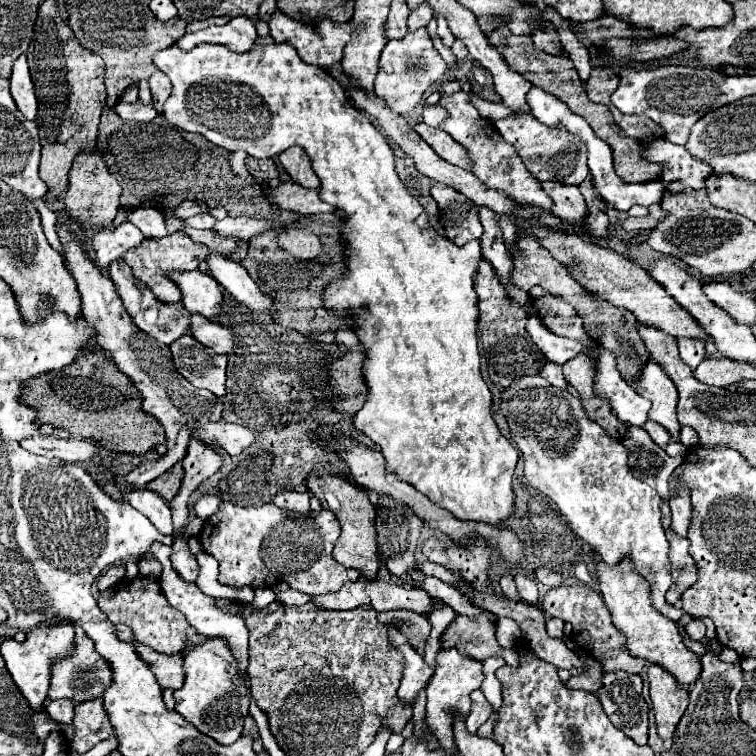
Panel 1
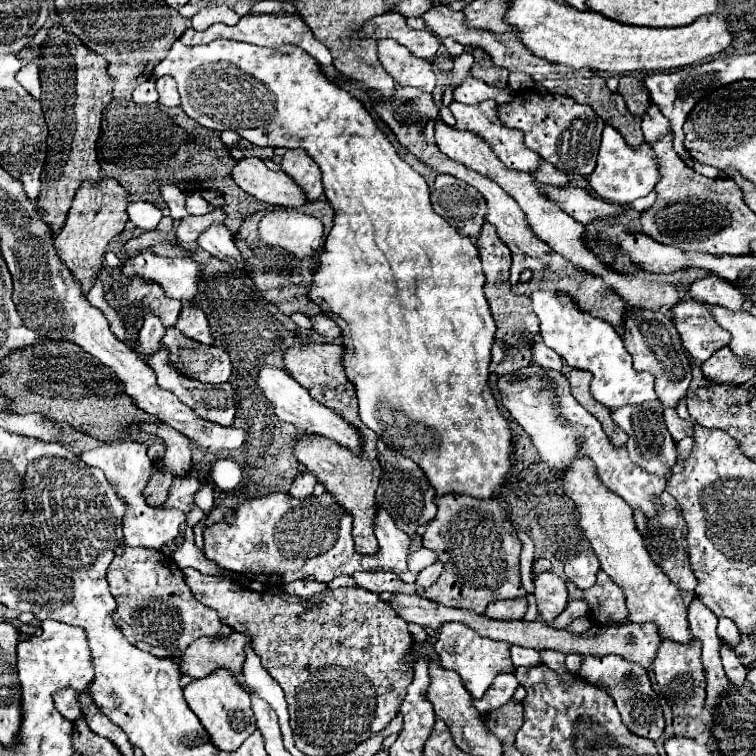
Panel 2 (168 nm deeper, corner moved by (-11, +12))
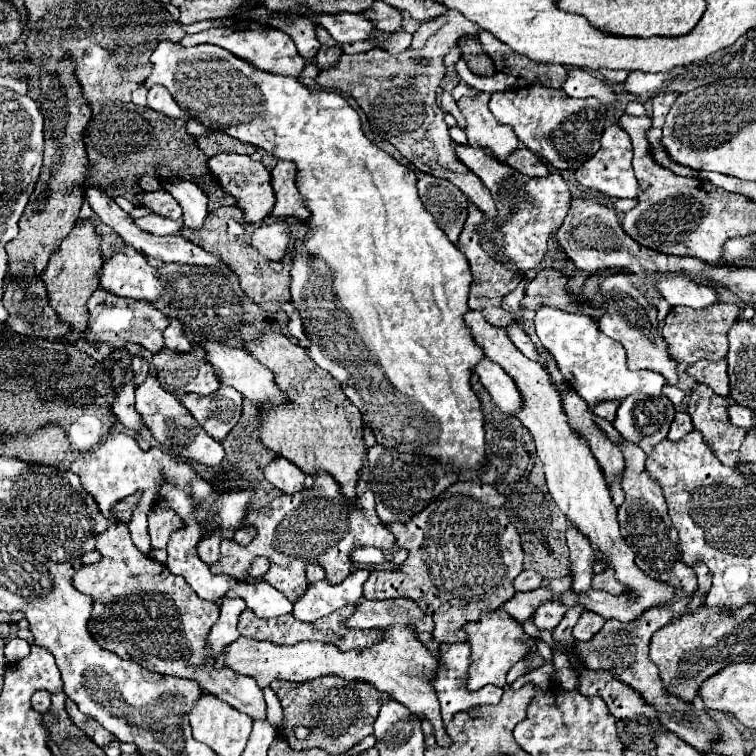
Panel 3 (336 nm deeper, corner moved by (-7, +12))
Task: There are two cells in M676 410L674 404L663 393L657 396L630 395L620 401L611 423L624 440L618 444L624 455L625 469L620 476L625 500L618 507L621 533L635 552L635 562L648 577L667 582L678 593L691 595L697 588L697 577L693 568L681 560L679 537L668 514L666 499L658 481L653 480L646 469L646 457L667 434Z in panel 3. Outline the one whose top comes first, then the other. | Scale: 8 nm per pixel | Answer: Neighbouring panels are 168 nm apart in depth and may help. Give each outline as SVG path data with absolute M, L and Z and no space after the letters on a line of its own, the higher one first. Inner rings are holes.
M663 393L657 396L630 395L620 401L611 423L626 441L636 444L636 447L641 448L648 455L659 442L667 439L675 414L674 404Z
M624 439L618 444L624 455L625 469L620 476L625 500L618 507L621 533L635 552L635 562L648 577L667 582L678 593L691 595L697 588L697 577L693 568L681 560L679 537L668 514L666 499L658 481L653 480L646 469L646 453L636 444Z

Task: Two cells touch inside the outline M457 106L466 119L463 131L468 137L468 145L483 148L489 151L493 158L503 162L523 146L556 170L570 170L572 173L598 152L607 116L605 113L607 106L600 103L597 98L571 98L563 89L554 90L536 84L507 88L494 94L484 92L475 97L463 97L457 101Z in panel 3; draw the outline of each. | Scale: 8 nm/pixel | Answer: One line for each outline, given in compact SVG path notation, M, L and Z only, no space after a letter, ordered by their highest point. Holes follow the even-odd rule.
M536 84L494 92L489 100L489 109L497 123L512 128L523 147L528 148L534 155L543 159L547 165L553 166L556 170L570 170L572 173L598 152L607 116L605 113L607 106L600 103L597 98L571 98L564 93L563 89L554 90Z
M486 92L475 97L463 97L457 101L461 115L466 119L464 132L468 145L489 151L493 158L506 161L522 146L512 128L499 124L490 112L491 94Z

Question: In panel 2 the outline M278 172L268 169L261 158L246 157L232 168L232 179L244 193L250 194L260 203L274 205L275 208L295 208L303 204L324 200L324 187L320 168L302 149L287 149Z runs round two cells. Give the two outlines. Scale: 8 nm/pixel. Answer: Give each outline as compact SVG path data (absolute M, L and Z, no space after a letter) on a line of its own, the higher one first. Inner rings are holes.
M287 149L281 161L280 168L306 193L308 203L324 200L320 168L306 155L305 150Z
M246 157L232 168L232 179L244 193L275 208L295 208L307 204L306 193L284 171L268 169L261 158Z

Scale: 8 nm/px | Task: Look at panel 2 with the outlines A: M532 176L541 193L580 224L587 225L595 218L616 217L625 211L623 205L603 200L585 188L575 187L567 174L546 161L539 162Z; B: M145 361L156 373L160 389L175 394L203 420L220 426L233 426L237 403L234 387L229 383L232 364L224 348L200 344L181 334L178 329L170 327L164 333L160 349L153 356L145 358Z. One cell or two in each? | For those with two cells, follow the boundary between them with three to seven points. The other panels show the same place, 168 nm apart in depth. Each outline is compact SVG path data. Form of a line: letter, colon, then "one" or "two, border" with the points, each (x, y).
A: two, border (537, 183), (557, 186), (564, 186), (570, 183)
B: two, border (161, 347), (167, 352), (168, 360), (184, 375), (213, 384), (228, 382)

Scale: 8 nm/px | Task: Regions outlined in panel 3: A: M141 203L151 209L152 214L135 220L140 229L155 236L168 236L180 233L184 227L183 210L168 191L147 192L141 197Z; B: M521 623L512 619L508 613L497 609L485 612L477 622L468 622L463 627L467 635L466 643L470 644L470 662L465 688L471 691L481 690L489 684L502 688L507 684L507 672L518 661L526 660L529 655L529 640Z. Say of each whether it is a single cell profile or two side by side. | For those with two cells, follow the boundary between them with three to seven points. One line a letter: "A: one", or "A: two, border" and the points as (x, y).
A: two, border (152, 213), (166, 217), (180, 219)
B: one

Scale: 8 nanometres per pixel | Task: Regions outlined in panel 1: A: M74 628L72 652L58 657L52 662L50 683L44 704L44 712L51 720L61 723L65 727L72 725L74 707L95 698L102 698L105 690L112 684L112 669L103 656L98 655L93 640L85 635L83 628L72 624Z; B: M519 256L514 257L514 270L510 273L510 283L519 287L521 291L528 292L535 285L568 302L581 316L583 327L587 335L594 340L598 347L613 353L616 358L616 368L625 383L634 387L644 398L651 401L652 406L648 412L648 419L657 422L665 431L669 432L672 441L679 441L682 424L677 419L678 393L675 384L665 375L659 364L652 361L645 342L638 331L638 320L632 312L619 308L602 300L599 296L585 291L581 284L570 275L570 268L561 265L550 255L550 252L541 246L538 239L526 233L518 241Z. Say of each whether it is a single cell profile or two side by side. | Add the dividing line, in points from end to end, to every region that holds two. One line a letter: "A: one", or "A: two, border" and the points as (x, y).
A: two, border (46, 701), (65, 698), (70, 699), (75, 704)
B: two, border (651, 361), (642, 369), (634, 386)

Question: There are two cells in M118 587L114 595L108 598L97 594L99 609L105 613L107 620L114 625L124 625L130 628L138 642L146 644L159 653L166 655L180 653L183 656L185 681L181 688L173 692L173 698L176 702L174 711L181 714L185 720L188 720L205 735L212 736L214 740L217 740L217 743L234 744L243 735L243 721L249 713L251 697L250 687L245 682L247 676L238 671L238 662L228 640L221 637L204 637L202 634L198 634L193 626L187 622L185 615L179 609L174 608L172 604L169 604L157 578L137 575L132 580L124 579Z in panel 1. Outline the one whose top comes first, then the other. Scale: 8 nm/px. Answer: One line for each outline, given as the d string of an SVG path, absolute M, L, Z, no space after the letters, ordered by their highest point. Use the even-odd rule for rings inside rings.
M137 575L132 580L124 579L119 583L118 590L110 597L97 594L99 609L114 625L124 625L132 630L138 642L146 644L163 654L177 654L188 649L188 643L199 644L204 640L202 634L187 622L179 609L169 604L157 578Z
M204 637L199 644L188 643L188 649L180 652L183 656L183 669L185 681L183 686L173 692L175 698L175 710L190 724L193 724L205 735L212 736L217 743L224 745L234 744L243 735L243 725L249 713L250 687L246 684L247 676L238 671L238 662L233 654L233 649L229 646L228 640L221 637Z

